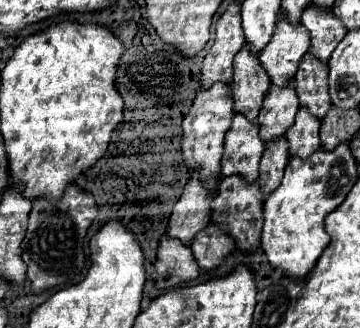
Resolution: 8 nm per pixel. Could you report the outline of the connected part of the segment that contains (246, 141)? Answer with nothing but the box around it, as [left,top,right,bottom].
[222,114,264,182]

